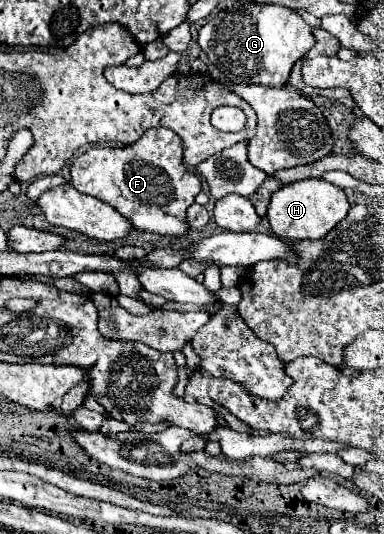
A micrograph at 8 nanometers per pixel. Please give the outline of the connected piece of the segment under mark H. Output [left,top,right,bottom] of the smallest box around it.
[267,179,349,241]

